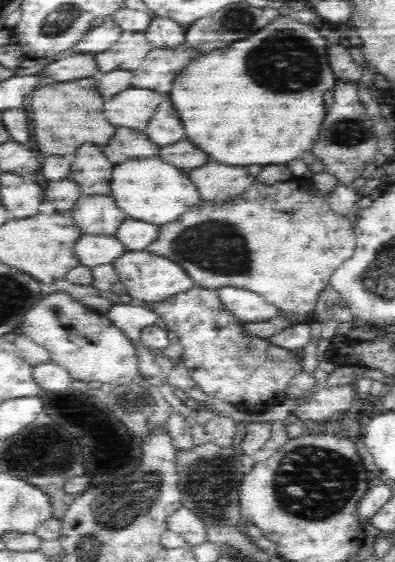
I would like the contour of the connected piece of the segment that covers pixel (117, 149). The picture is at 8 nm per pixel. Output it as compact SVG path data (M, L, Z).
M119 128L111 137L111 142L105 146L105 156L113 164L121 164L125 160L147 158L159 152L159 146L154 145L145 133L131 129Z

